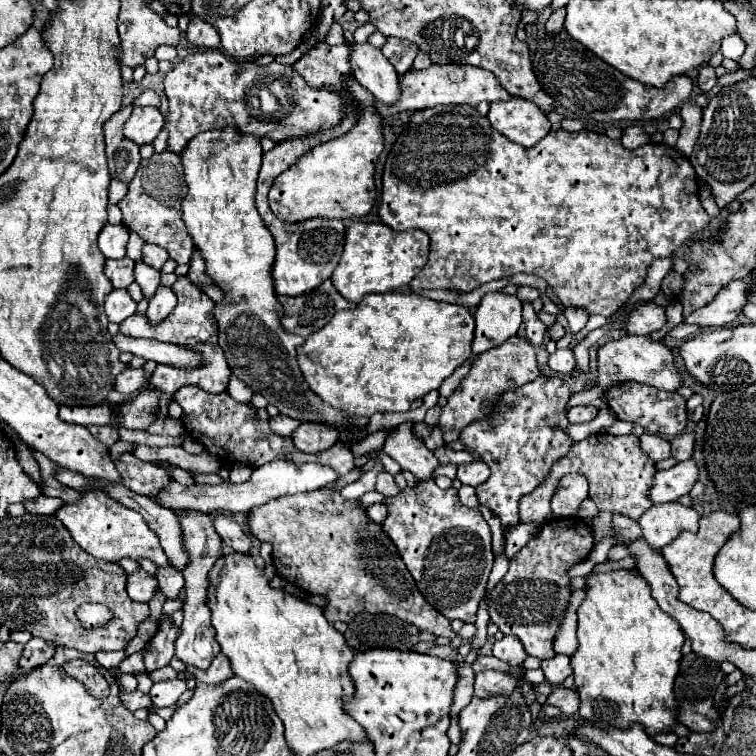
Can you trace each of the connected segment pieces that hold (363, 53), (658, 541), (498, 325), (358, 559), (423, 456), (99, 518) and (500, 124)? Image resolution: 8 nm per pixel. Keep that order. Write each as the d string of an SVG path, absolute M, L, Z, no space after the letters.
M356 43L352 49L352 73L380 103L394 105L400 99L400 75L380 49L368 43Z
M678 501L652 505L638 523L642 527L642 537L652 549L662 549L672 543L682 531L696 531L700 515L692 507L684 507Z
M488 293L474 315L476 331L472 353L480 355L492 347L502 345L518 333L522 325L522 301L516 295Z
M322 489L300 493L300 495L286 495L278 499L270 499L268 503L256 507L250 511L250 531L260 541L272 543L274 551L272 559L274 567L278 569L278 577L294 583L302 591L310 595L322 595L326 597L326 607L322 607L324 617L334 621L350 621L354 615L368 611L368 613L388 613L398 619L404 619L406 623L416 625L420 631L430 631L432 635L442 635L450 639L450 645L458 649L462 645L462 637L452 631L450 621L432 609L428 601L424 601L422 593L416 589L412 575L408 573L404 561L398 557L398 551L394 543L382 533L380 525L372 523L366 517L366 511L358 507L356 501L342 499L340 493L326 493Z
M404 421L390 429L382 451L396 459L402 469L412 471L420 481L424 481L430 479L438 461L434 453L424 445L424 441L414 435L412 427L414 427L412 421Z
M84 487L84 497L78 505L64 505L58 509L56 517L64 523L64 527L70 531L72 539L92 557L102 561L122 561L122 559L150 559L158 567L172 567L164 549L160 549L158 535L152 533L144 517L140 513L120 505L118 501L110 499L104 491Z
M520 97L490 103L488 121L498 133L522 147L536 145L550 131L550 121L544 111Z

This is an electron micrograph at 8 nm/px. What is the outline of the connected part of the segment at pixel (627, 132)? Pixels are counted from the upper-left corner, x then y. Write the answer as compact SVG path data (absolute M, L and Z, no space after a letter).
M630 125L622 131L622 145L628 147L628 149L636 149L636 147L648 143L648 141L650 141L650 135L638 125Z

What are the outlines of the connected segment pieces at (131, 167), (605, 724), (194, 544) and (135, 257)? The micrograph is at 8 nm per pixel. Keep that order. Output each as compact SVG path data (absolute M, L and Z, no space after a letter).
M126 105L120 111L116 111L106 123L104 123L104 135L106 135L106 157L110 175L120 181L130 181L140 165L140 153L138 145L134 141L128 141L122 133L124 123L132 115L134 105Z
M612 571L612 573L598 573L598 575L590 575L588 581L588 595L582 601L580 609L578 609L578 651L572 655L572 667L574 667L574 683L576 689L580 693L582 705L578 709L578 715L588 721L590 725L596 725L600 729L610 729L610 727L618 727L618 729L630 729L634 723L642 723L644 727L676 727L680 721L676 721L676 695L674 695L674 681L676 681L676 673L680 669L680 659L682 659L682 645L684 645L684 633L680 629L680 625L676 625L676 619L672 619L670 615L666 615L658 603L652 599L650 595L650 585L644 581L642 575L638 573L630 573L630 571Z
M186 509L178 513L180 525L182 525L182 545L188 553L188 565L182 569L182 575L186 579L186 601L184 601L184 623L180 627L180 637L176 641L176 657L184 663L196 665L198 669L208 669L212 659L220 653L220 645L214 637L214 629L210 623L210 609L208 609L208 571L210 567L222 557L222 539L216 533L212 525L212 517L208 513L200 513L194 509Z
M130 231L130 241L128 241L128 257L132 259L132 261L140 261L142 259L142 245L144 245L146 241L142 239L142 237L138 237L138 233L132 233Z

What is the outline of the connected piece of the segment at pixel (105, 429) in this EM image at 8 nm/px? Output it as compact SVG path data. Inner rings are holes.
M92 425L88 427L90 433L102 441L106 447L112 447L116 441L120 441L120 435L118 435L118 429L116 427L110 427L110 425Z

